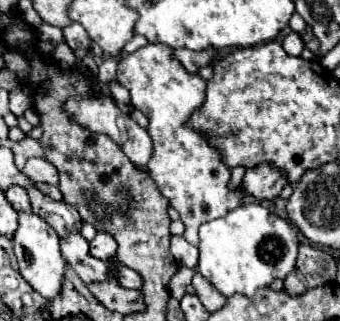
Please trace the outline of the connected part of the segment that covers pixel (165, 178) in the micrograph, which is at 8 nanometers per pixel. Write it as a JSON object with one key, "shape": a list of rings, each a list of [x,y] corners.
{"shape":[[[149,43],[145,47],[141,47],[139,51],[135,51],[133,55],[123,55],[119,61],[119,69],[117,69],[117,81],[129,89],[131,93],[131,103],[135,109],[143,111],[149,119],[149,135],[153,139],[153,155],[149,159],[149,175],[153,177],[153,181],[157,183],[159,191],[169,199],[171,207],[175,211],[179,211],[181,221],[185,223],[185,233],[183,237],[191,243],[191,245],[199,245],[199,227],[207,221],[225,217],[229,211],[237,209],[239,205],[243,205],[247,193],[245,187],[239,185],[237,189],[229,187],[229,179],[231,179],[231,169],[225,165],[223,155],[217,147],[213,147],[207,137],[189,127],[189,119],[195,111],[199,111],[205,103],[205,79],[199,73],[189,73],[179,59],[173,55],[173,49],[169,45],[163,43]]]}

